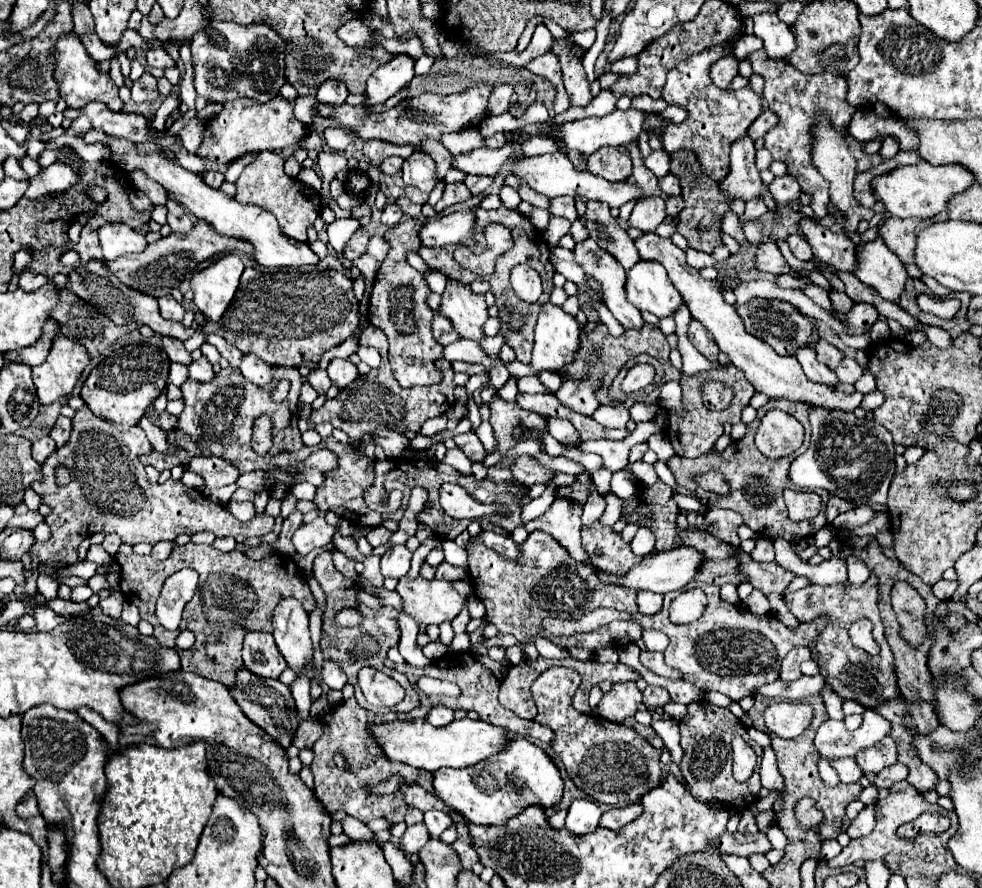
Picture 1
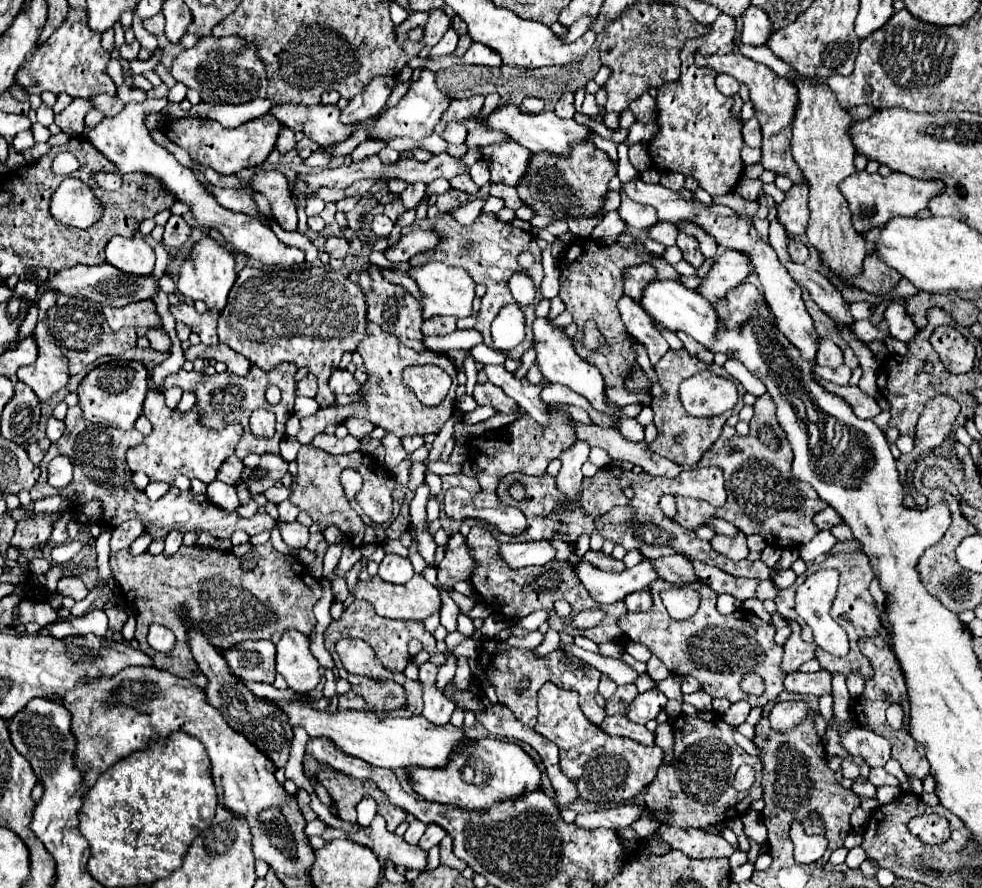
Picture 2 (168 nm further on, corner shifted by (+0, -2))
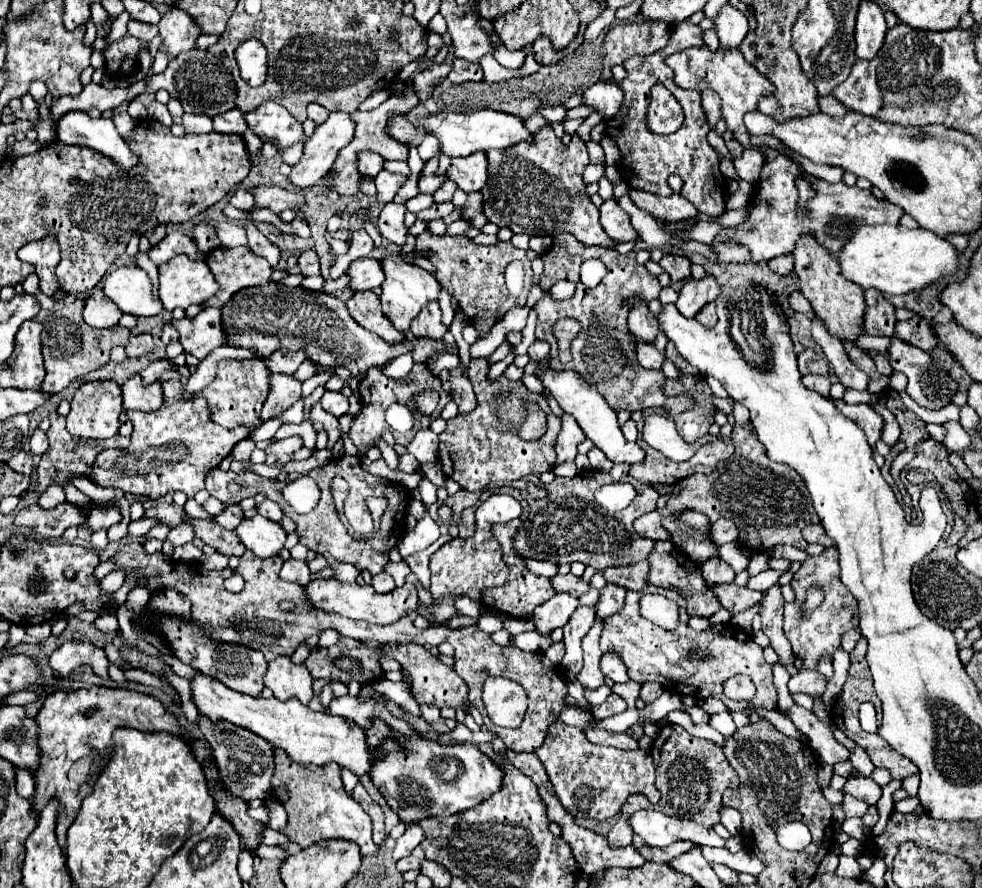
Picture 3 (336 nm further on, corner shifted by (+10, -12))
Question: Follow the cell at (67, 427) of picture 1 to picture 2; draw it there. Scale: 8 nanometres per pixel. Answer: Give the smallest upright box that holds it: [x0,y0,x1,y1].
[46,416,64,442]

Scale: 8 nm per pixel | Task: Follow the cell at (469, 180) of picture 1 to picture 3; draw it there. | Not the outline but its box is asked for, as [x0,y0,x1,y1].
[432,180,456,204]

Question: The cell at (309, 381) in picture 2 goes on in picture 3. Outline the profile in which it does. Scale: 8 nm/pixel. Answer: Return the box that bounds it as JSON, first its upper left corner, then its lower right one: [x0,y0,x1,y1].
[262,374,302,422]

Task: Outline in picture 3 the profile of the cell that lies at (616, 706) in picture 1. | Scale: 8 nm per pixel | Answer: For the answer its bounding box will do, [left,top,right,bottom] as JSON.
[592,694,626,718]

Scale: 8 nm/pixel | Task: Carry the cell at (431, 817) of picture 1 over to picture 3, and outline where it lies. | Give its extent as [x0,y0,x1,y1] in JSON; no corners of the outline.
[396,846,424,872]

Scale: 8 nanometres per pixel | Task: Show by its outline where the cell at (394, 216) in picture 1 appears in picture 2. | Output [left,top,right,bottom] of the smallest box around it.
[372,214,394,238]

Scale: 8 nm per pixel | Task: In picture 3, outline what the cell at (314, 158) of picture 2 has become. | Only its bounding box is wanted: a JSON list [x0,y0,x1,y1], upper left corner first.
[286,112,354,188]

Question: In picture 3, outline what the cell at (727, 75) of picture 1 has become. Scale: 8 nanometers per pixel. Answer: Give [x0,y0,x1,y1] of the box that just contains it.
[702,90,720,130]

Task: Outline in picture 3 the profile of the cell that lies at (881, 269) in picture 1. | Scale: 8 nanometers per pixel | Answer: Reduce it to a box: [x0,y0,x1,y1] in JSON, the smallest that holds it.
[888,336,958,410]

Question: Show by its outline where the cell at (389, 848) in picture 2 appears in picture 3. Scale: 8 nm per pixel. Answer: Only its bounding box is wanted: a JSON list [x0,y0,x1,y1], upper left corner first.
[272,748,378,854]

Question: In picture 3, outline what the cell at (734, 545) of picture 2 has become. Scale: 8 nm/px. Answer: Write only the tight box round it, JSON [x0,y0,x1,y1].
[702,560,734,586]

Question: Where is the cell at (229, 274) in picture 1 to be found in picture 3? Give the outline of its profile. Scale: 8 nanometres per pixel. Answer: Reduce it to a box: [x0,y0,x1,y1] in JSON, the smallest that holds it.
[158,254,218,312]

